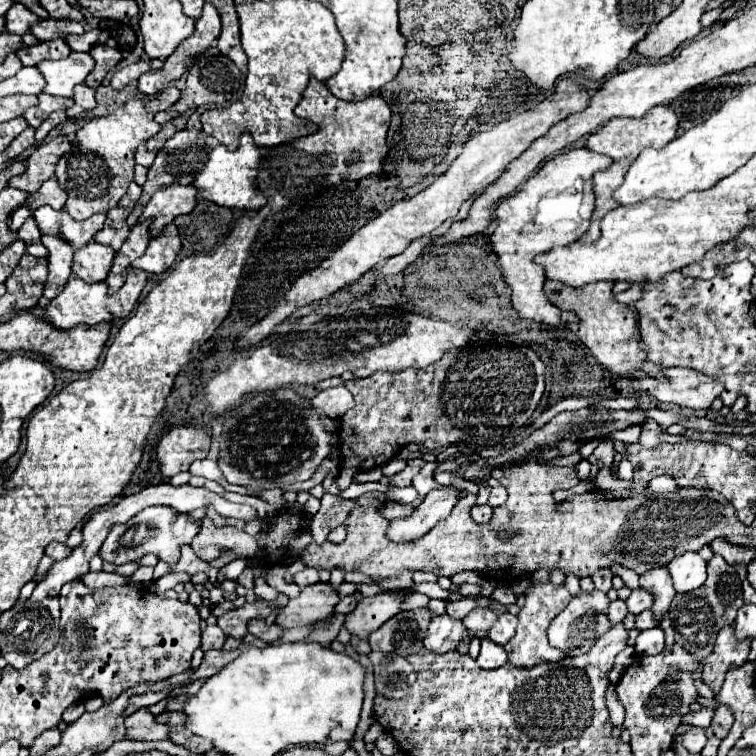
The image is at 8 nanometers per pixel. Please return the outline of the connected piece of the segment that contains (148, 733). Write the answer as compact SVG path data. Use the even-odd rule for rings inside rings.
M141 708L127 718L127 738L129 740L167 740L169 726L157 722L157 718Z

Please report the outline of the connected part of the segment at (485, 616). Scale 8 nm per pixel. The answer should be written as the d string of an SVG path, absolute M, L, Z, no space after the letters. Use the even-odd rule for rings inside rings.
M477 606L477 608L471 610L463 620L465 620L465 626L469 626L469 630L473 630L473 634L475 634L477 638L485 638L489 626L497 620L497 614L495 614L491 608Z

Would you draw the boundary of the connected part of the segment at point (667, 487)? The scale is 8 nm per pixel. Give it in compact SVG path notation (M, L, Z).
M661 475L653 478L651 482L648 483L646 493L651 497L674 492L675 490L678 490L678 486L673 478Z

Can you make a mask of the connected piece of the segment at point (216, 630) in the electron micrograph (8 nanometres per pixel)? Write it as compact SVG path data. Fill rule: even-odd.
M207 624L203 630L203 644L201 650L211 650L211 648L221 648L225 642L225 634L217 624Z

